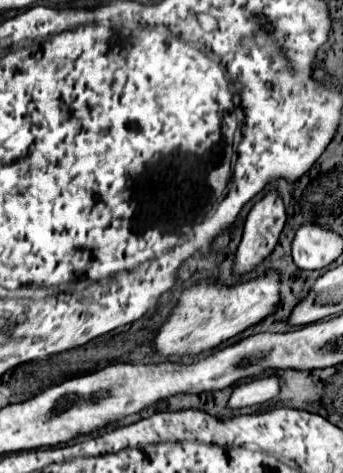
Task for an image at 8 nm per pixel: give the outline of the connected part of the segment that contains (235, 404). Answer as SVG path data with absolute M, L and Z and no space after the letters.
M277 374L255 378L255 380L235 388L235 392L229 400L229 406L231 408L243 408L243 406L269 402L271 398L275 398L281 392L281 386L283 386L283 380Z

